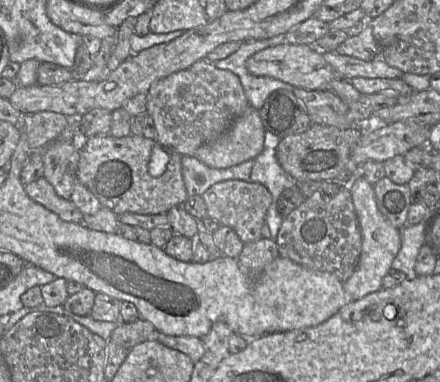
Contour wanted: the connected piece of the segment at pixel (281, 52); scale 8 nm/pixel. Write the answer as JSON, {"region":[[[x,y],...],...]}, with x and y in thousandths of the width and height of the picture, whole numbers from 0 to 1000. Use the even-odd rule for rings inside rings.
{"region":[[[636,115],[609,123],[575,141],[561,154],[557,170],[577,199],[609,199],[666,228],[700,236],[743,236],[745,220],[761,204],[755,175],[739,160],[732,134],[716,118]]]}

